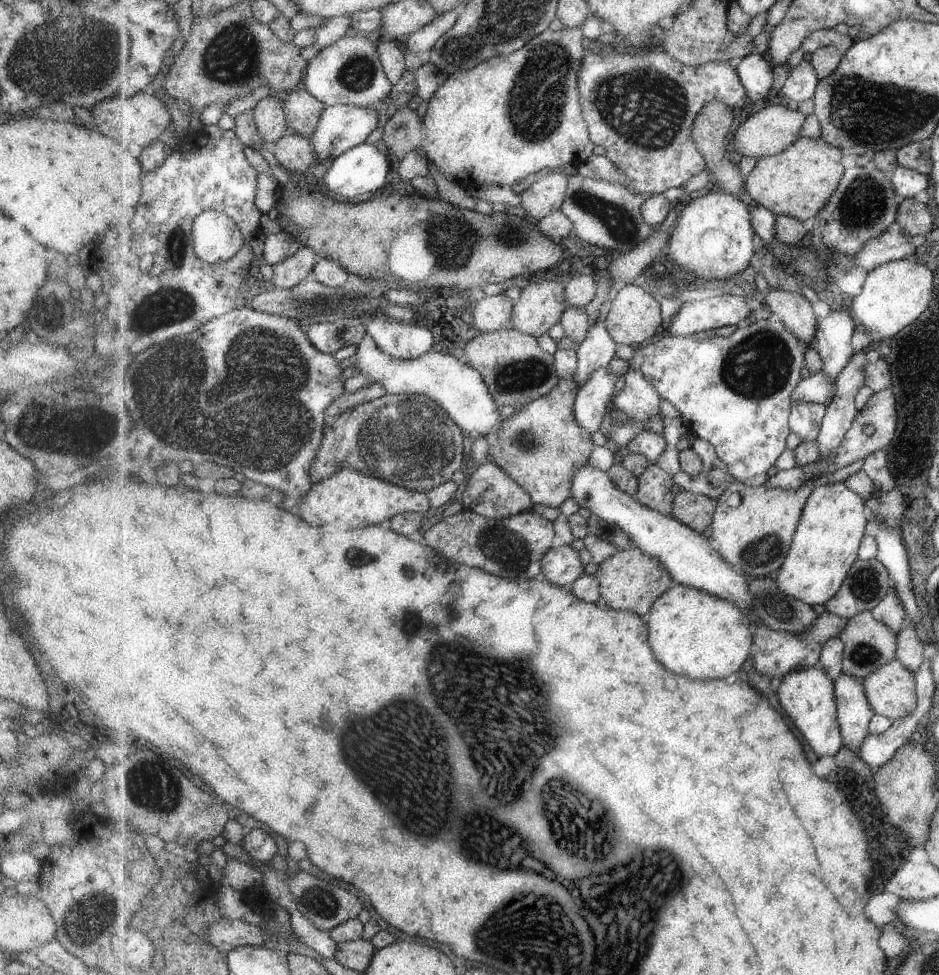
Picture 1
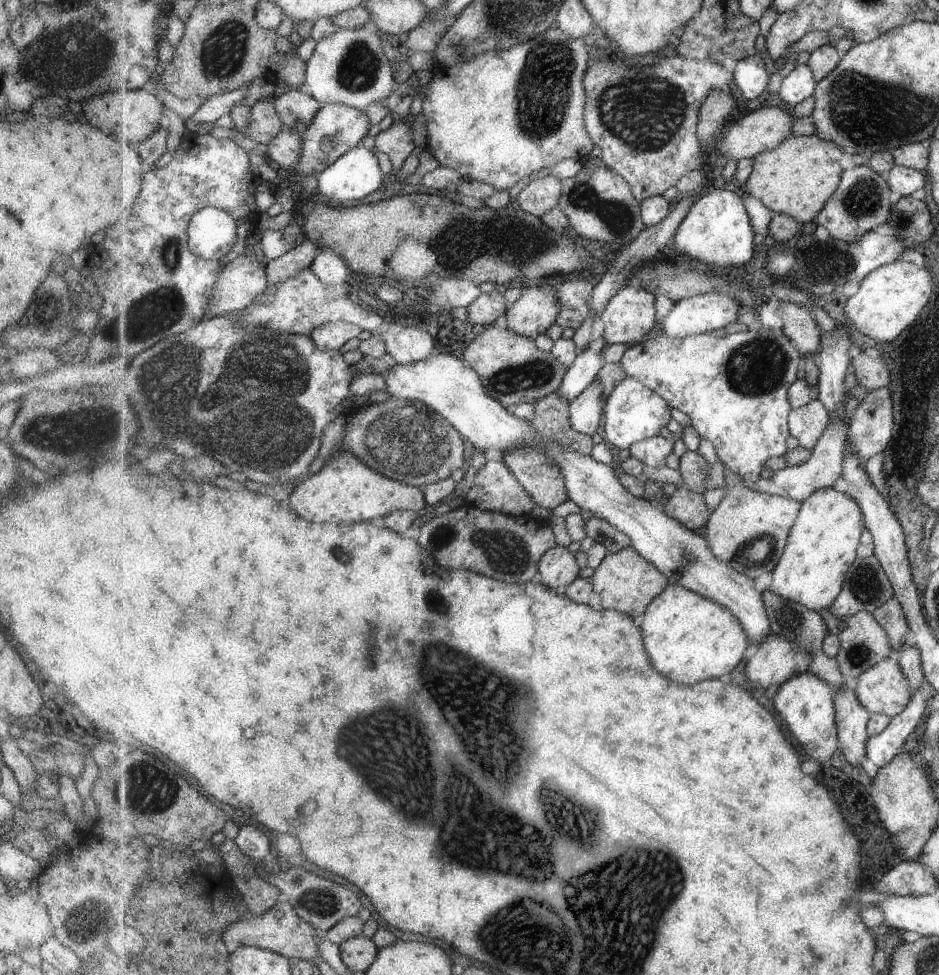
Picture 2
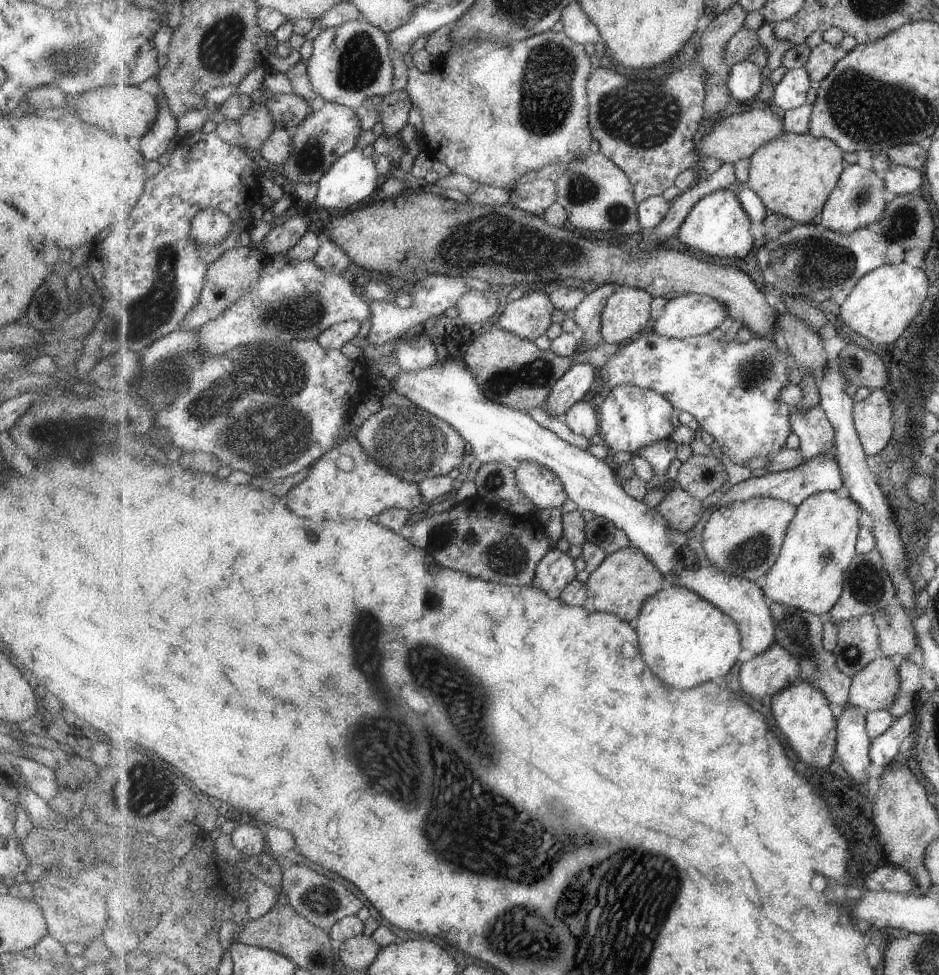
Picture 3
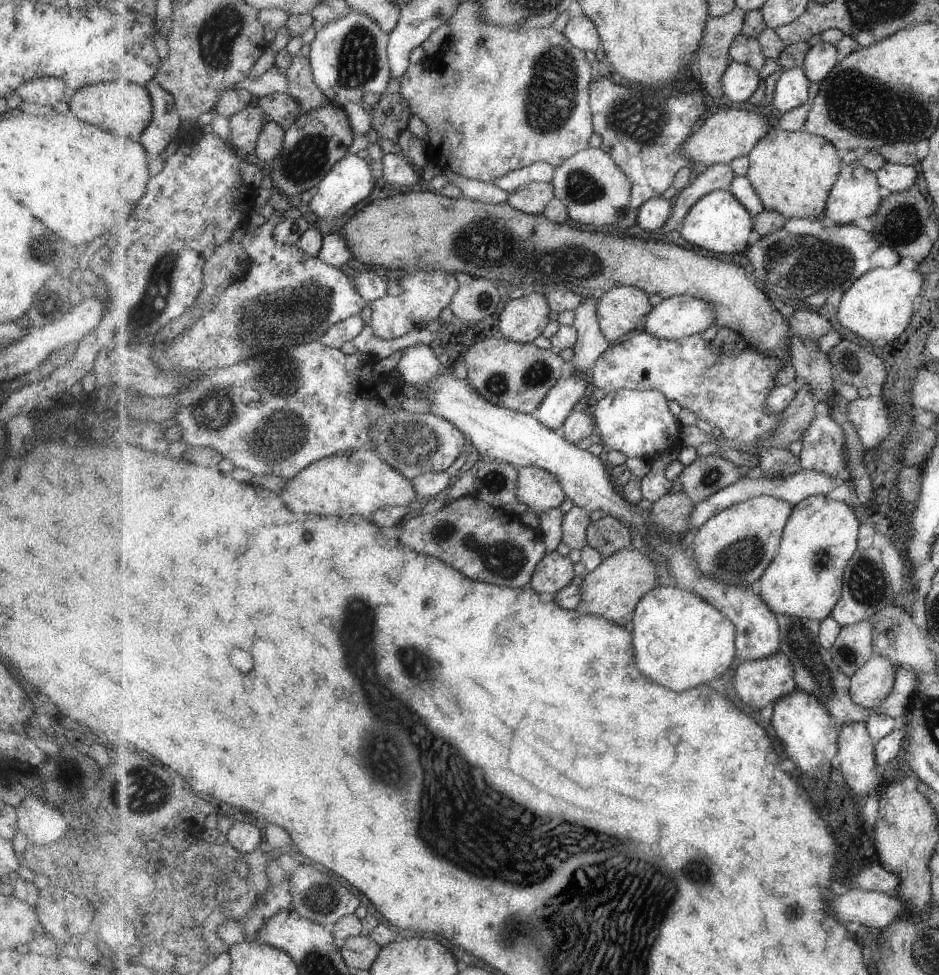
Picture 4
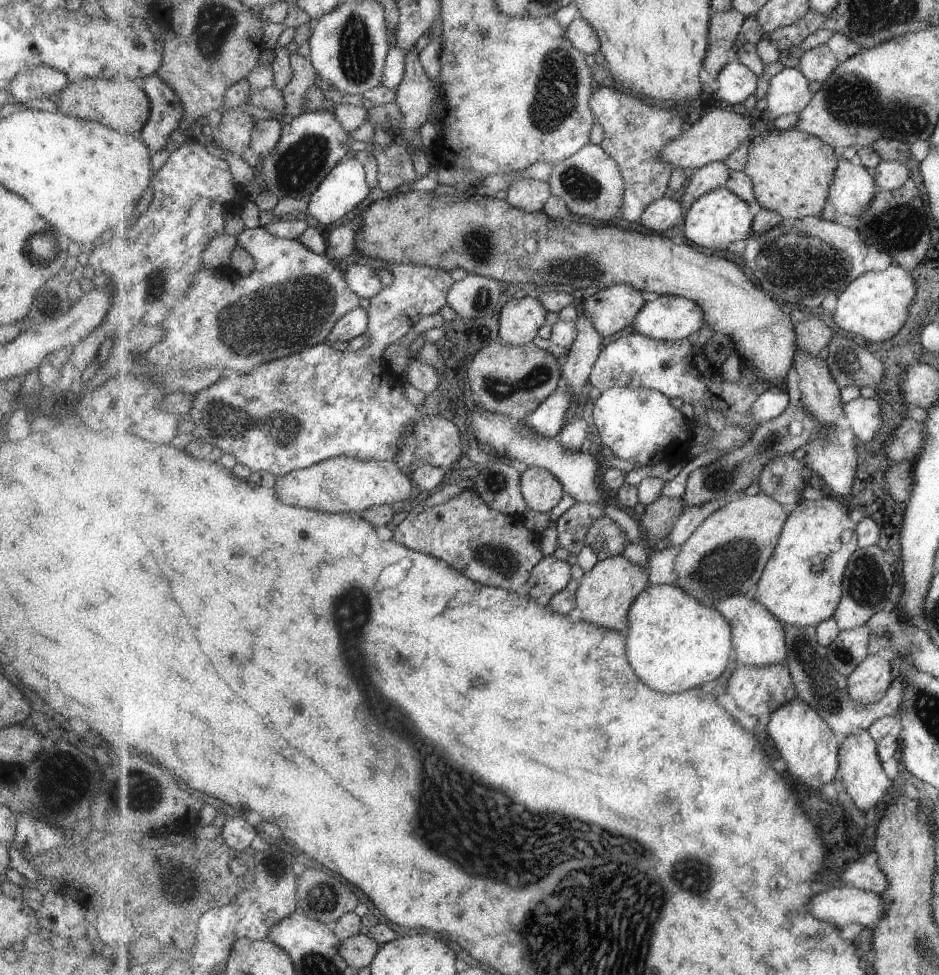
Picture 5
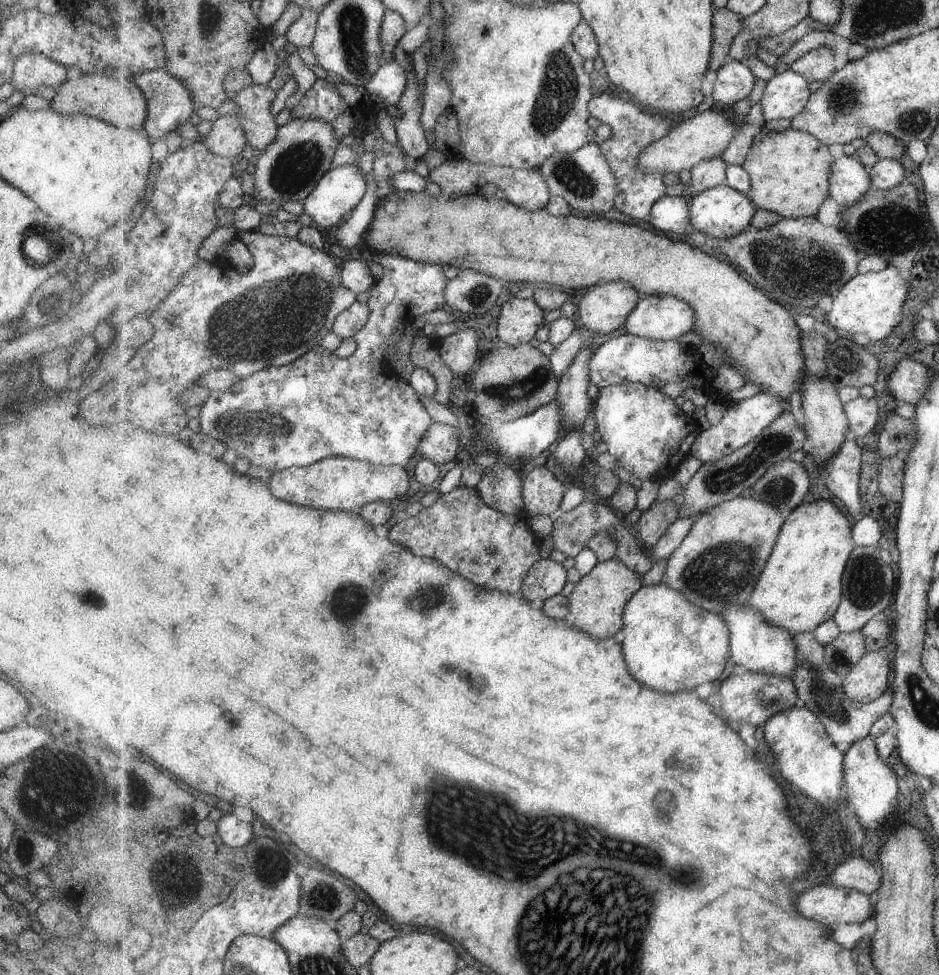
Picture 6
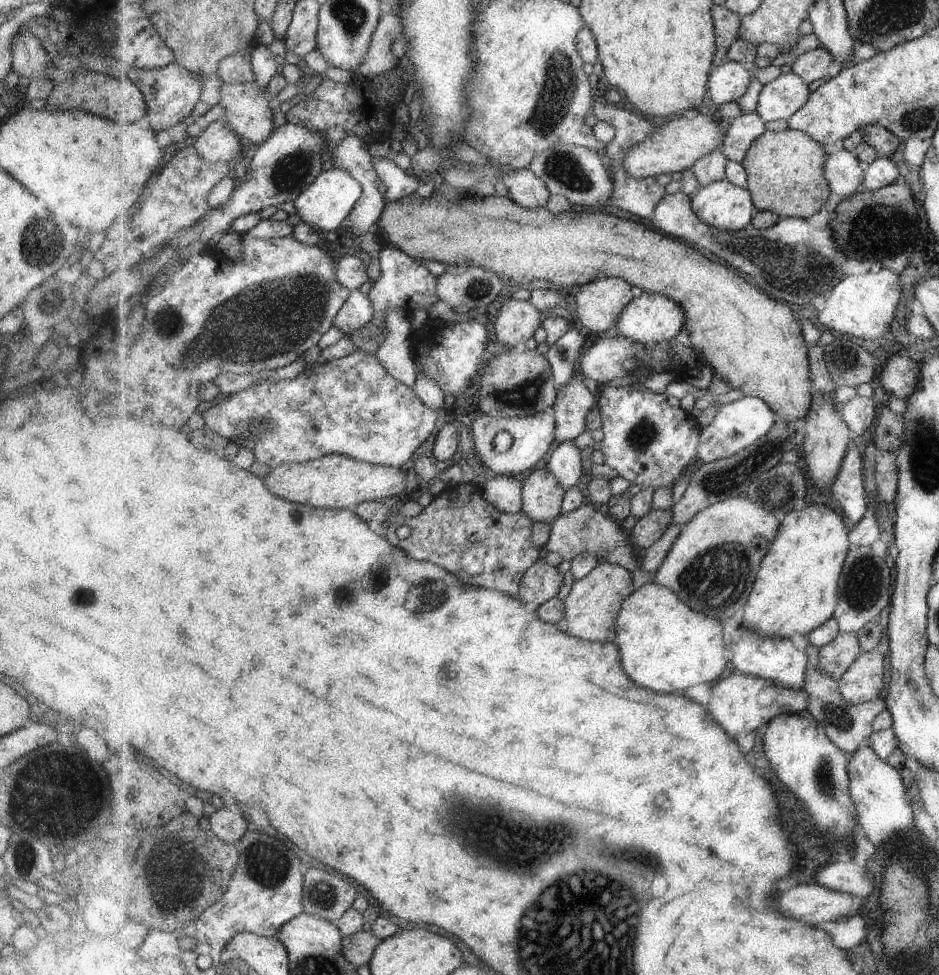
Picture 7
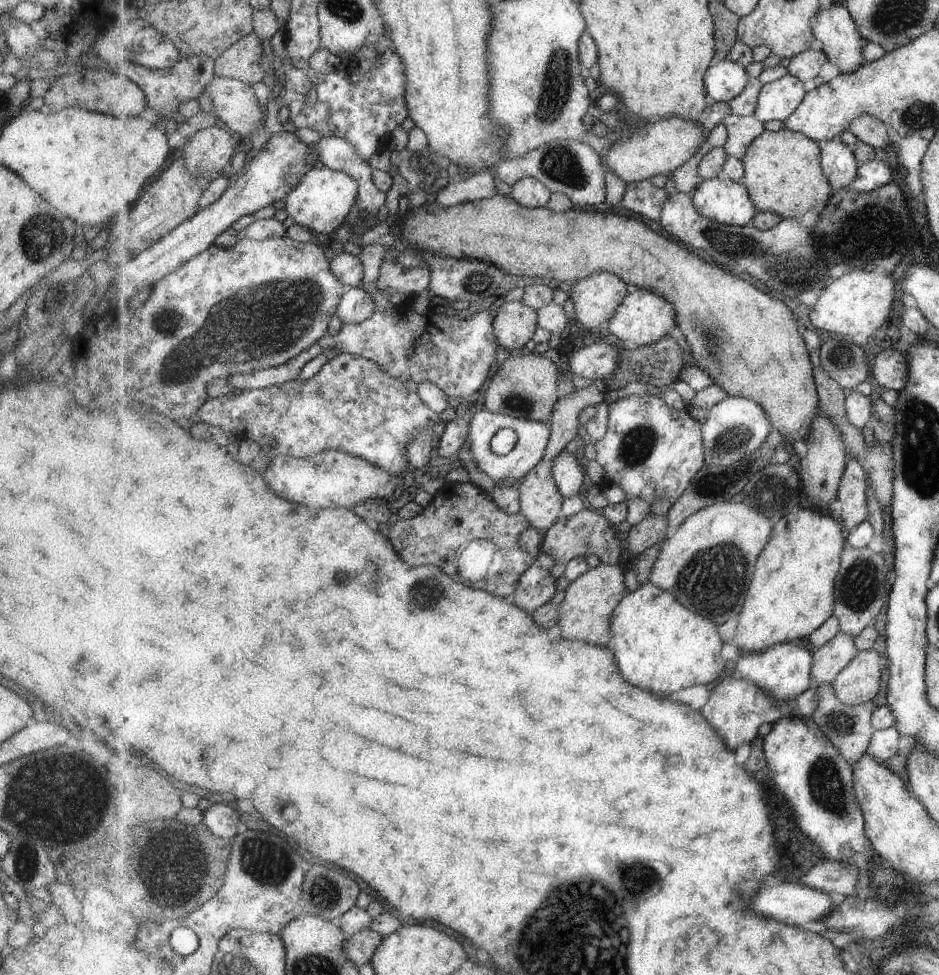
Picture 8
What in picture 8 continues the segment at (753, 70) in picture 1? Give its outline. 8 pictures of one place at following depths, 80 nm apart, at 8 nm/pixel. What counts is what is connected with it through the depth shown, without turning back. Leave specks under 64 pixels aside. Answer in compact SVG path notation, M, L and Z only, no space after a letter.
M731 59L713 63L706 74L706 89L713 101L731 102L735 96L739 96L750 76L747 69Z

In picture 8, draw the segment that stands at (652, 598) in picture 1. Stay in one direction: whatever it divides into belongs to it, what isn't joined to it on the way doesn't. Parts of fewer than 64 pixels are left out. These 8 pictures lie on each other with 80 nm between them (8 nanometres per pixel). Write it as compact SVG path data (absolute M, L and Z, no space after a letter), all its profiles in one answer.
M602 563L595 568L586 572L581 578L574 580L565 589L565 598L560 604L560 622L558 627L561 632L561 638L567 638L571 640L584 640L588 643L601 645L608 647L611 641L614 639L614 634L611 630L611 621L615 612L615 609L619 606L619 603L629 594L625 583L628 582L628 574L623 570L624 565L609 565Z

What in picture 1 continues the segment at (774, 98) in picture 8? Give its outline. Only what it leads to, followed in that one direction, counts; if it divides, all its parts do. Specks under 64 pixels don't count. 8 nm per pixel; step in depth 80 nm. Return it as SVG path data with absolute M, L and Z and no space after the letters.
M802 60L791 69L787 80L781 88L781 94L795 102L805 102L815 96L820 78L809 60Z

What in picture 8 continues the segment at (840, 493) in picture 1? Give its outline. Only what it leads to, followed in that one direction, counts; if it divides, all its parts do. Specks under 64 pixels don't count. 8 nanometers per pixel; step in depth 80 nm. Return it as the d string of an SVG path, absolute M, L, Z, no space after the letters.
M814 507L796 509L774 524L771 540L758 558L749 596L733 637L739 652L756 653L795 638L809 638L833 616L835 583L842 567L843 550L849 546L843 527L829 512Z

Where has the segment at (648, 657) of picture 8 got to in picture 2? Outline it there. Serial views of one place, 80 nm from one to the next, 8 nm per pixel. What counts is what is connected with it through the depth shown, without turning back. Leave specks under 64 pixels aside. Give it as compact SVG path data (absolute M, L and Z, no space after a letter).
M671 585L651 602L640 627L647 652L659 672L681 684L722 679L737 668L751 638L731 609L681 585Z

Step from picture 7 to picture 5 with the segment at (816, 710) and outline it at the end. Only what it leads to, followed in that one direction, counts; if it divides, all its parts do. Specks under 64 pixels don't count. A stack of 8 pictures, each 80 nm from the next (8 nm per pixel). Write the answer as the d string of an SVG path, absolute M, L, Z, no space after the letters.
M784 625L788 644L788 664L793 676L795 686L798 688L799 698L813 705L831 725L836 735L849 735L860 733L881 717L897 717L902 711L904 692L907 681L901 673L894 678L890 690L878 703L864 705L850 695L849 680L840 673L828 657L828 648L825 648L818 639L817 627L798 627Z

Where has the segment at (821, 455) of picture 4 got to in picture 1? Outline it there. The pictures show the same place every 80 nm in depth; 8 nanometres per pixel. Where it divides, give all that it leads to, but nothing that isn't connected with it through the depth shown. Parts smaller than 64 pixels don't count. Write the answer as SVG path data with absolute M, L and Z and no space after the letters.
M792 401L790 427L803 441L818 438L827 407L817 403Z

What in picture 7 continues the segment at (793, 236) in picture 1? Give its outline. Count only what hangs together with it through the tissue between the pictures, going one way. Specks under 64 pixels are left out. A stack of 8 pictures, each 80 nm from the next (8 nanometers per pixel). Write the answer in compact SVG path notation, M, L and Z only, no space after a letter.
M788 128L784 132L766 129L753 142L746 159L742 162L748 172L746 188L752 194L759 212L752 225L761 230L774 227L781 218L803 217L817 214L827 204L832 192L826 177L825 148L810 134Z

